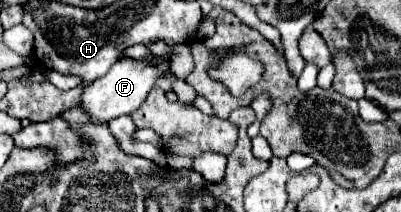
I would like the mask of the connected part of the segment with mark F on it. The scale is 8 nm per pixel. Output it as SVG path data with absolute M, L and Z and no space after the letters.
M150 56L146 60L132 60L132 58L120 58L112 70L108 70L106 76L98 78L96 82L90 82L84 92L82 92L82 112L98 124L110 122L112 118L118 116L126 116L132 114L148 96L148 92L152 90L156 78L164 76L164 72L168 70L168 62L164 62L158 56Z

